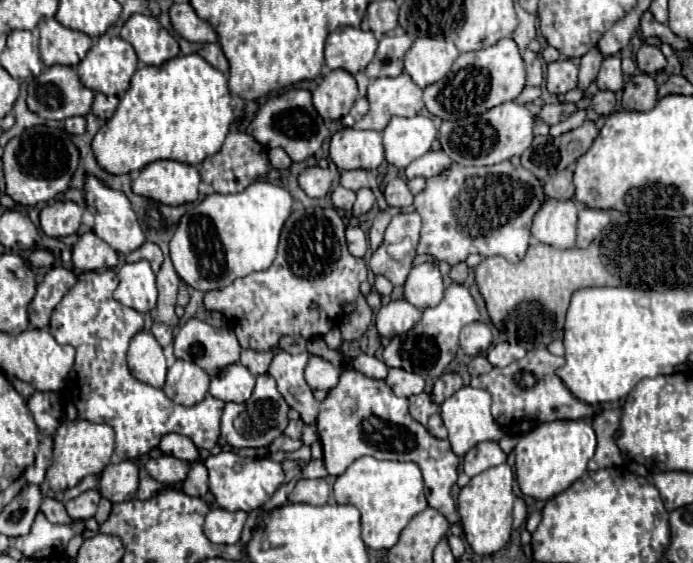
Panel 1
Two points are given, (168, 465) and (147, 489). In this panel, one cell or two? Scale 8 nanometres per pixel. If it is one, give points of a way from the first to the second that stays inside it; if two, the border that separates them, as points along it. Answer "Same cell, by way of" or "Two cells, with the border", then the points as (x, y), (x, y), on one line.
Two cells, with the border (144, 474), (147, 474), (148, 476), (150, 476), (150, 478), (153, 478), (154, 480), (156, 480), (156, 482), (168, 486)

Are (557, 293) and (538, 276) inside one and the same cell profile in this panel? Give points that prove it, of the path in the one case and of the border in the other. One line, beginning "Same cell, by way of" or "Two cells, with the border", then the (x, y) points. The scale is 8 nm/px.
Same cell, by way of (546, 289)

